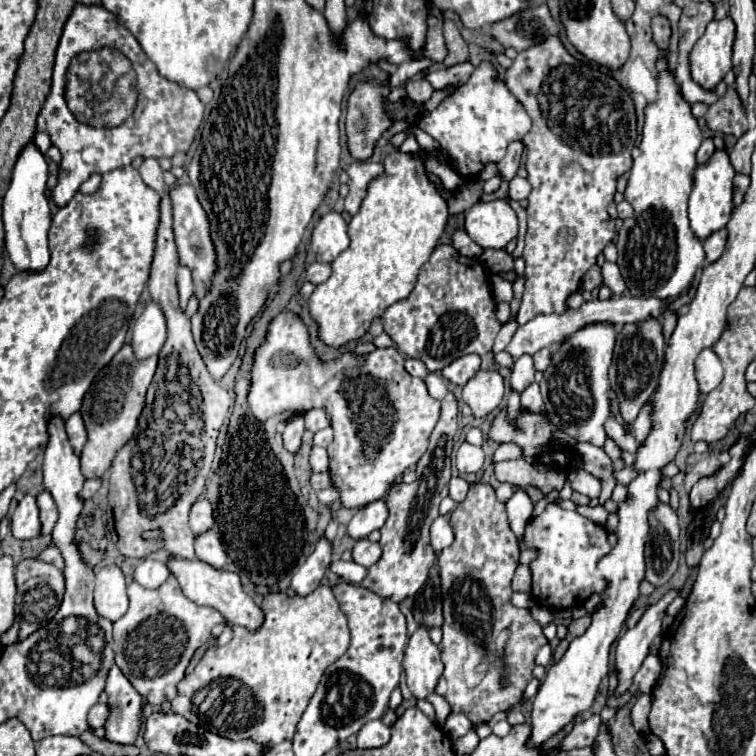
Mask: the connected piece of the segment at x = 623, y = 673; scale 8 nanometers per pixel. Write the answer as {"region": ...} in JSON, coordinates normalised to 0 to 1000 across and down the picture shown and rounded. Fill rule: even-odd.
{"region":[[[885,782],[874,795],[869,795],[866,800],[858,800],[858,806],[851,811],[848,821],[819,843],[816,856],[813,856],[813,888],[816,888],[819,903],[808,914],[813,922],[819,922],[835,911],[837,893],[851,880],[851,874],[858,864],[861,848],[877,837],[874,821],[880,816],[880,806],[896,787],[898,787],[896,782]]]}

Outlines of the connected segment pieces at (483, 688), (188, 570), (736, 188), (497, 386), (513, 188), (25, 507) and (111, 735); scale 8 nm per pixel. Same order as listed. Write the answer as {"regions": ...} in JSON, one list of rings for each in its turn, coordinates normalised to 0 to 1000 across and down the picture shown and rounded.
{"regions":[[[[626,639],[618,660],[597,679],[597,697],[602,716],[578,737],[583,782],[586,782],[586,845],[581,851],[583,874],[589,880],[586,896],[575,911],[589,922],[602,943],[618,946],[623,956],[647,956],[660,940],[671,940],[689,930],[692,914],[702,901],[710,861],[724,851],[716,827],[702,816],[700,806],[676,800],[676,766],[687,747],[687,716],[673,697],[668,668],[657,663],[655,647],[647,639]]],[[[229,737],[221,747],[224,747],[226,758],[234,763],[245,790],[258,795],[261,800],[276,800],[276,803],[287,806],[298,816],[298,821],[303,821],[306,827],[316,827],[316,829],[324,829],[329,835],[340,835],[348,827],[348,821],[351,821],[348,808],[319,779],[319,769],[316,769],[313,758],[282,753],[282,750],[274,750],[274,745],[247,742],[247,739],[234,739],[234,737]]],[[[975,229],[975,231],[970,234],[970,269],[972,269],[972,271],[978,271],[978,269],[983,266],[983,258],[985,258],[985,253],[988,253],[988,247],[991,247],[991,234]]],[[[634,491],[612,512],[612,530],[626,541],[626,552],[642,552],[665,528],[665,499],[657,491]]],[[[679,234],[673,239],[673,261],[681,263],[681,266],[689,266],[689,263],[697,263],[697,258],[702,255],[702,245],[697,237],[689,237],[689,234]]],[[[33,655],[15,681],[15,702],[20,713],[41,713],[52,708],[52,671],[46,657]]],[[[147,882],[142,893],[142,933],[147,938],[144,951],[139,956],[139,978],[149,983],[176,985],[189,951],[189,922],[173,909],[171,898],[157,888],[157,882]]]]}

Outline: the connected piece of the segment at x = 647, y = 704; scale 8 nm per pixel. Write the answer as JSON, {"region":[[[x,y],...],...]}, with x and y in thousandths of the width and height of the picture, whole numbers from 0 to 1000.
{"region":[[[848,919],[845,927],[837,933],[835,938],[835,951],[837,951],[837,962],[843,970],[856,970],[858,959],[856,959],[856,946],[861,940],[861,919]]]}

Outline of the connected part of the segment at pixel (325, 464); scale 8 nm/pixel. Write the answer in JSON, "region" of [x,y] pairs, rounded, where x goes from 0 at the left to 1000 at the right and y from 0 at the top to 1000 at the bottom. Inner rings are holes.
{"region":[[[414,591],[409,599],[409,615],[414,626],[430,626],[435,623],[435,604],[427,591]]]}

